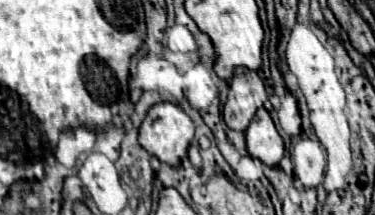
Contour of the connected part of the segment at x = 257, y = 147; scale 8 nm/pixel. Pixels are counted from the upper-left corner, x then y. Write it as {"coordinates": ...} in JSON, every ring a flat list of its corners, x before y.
{"coordinates":[[259,108,255,112,255,118,245,130,247,140,247,152,251,158,261,160,267,166,277,166,285,154,283,138,279,136,269,112,265,108]]}

